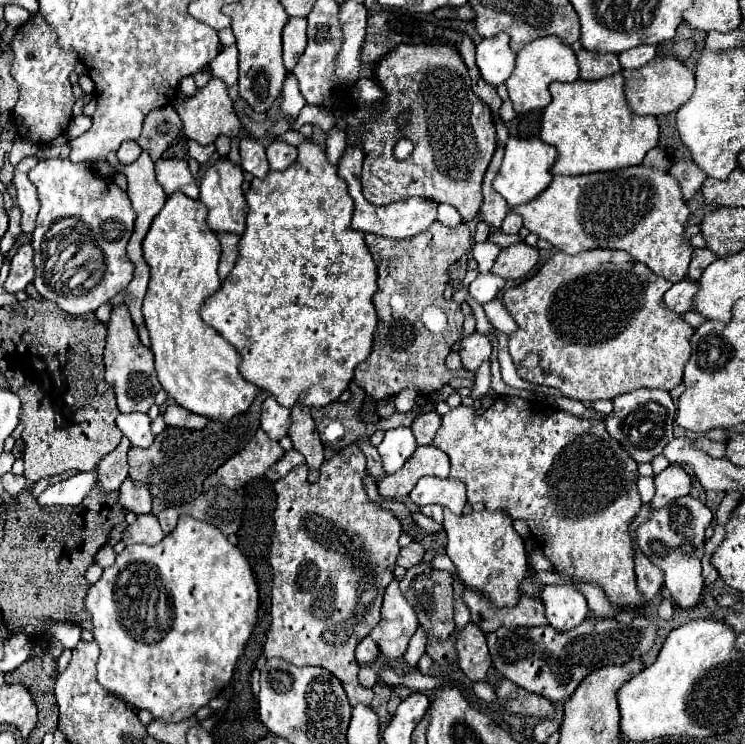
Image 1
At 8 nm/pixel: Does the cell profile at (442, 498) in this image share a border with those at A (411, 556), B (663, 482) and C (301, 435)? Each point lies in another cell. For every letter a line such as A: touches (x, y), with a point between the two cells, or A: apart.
A: apart
B: apart
C: apart

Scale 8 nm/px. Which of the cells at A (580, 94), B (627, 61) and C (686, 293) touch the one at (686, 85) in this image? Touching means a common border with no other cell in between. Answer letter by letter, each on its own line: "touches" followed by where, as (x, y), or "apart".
A: touches (628, 103)
B: touches (638, 67)
C: apart

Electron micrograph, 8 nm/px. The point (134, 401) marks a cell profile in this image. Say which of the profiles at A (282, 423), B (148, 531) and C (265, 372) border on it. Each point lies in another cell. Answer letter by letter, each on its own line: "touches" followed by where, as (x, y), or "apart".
A: apart
B: apart
C: apart

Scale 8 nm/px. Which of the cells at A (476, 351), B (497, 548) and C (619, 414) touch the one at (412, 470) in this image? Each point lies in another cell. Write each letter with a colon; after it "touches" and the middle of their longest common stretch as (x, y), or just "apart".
A: apart
B: apart
C: apart

